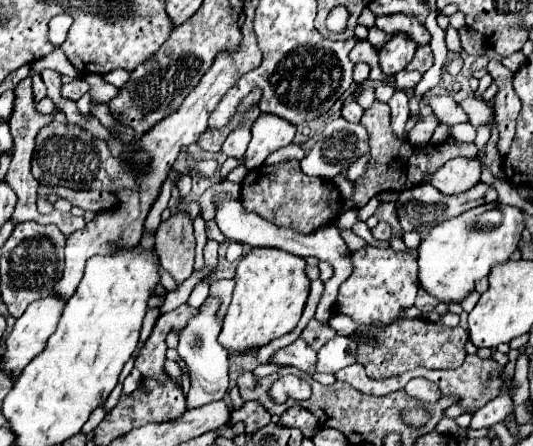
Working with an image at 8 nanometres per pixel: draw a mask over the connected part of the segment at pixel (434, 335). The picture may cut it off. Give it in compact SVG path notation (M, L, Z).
M402 318L390 326L386 326L384 332L374 336L378 340L376 346L368 346L358 342L358 362L364 364L366 374L374 380L384 380L396 374L402 374L406 370L412 370L416 366L424 368L458 368L462 366L466 358L464 344L468 340L468 334L464 328L448 328L424 318Z

